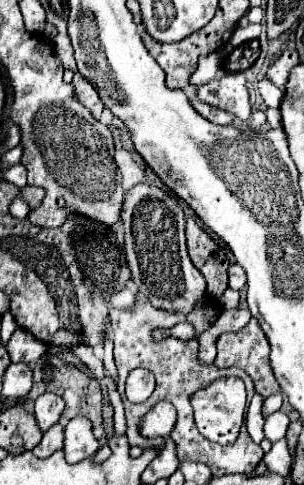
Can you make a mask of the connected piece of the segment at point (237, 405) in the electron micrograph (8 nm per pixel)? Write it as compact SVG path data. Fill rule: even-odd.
M219 378L215 380L215 384L195 392L191 402L193 402L194 420L199 432L208 440L222 446L234 444L245 420L246 396L246 387L241 378ZM205 396L225 396L225 398L211 398L211 406L209 404L205 406L205 400L209 402L209 398Z

